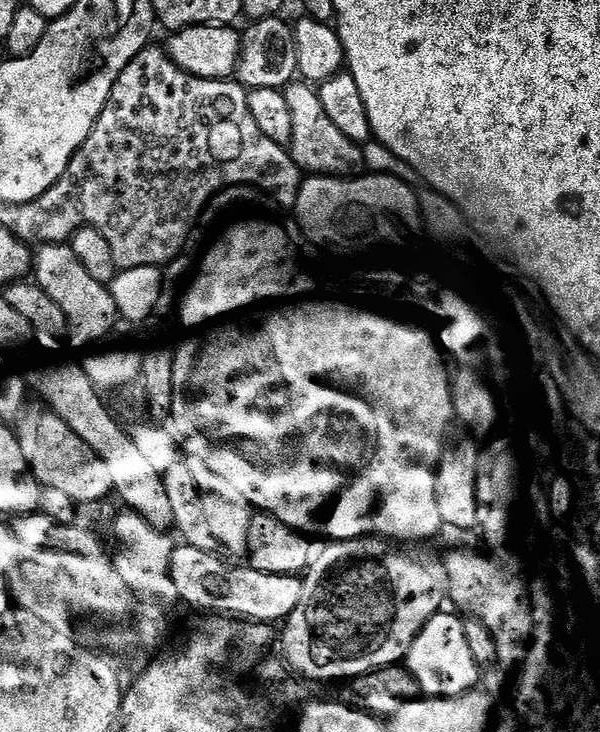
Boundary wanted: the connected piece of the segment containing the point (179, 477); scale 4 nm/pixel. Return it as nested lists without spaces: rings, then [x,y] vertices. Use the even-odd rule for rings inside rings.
[[[191,454],[185,455],[168,472],[163,473],[166,494],[170,494],[170,506],[174,509],[172,519],[175,531],[180,531],[183,543],[198,550],[214,552],[221,558],[228,555],[243,557],[248,550],[248,527],[253,509],[226,482],[226,478],[214,474],[206,462]]]

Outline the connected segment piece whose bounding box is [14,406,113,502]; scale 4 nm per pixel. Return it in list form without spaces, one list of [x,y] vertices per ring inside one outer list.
[[[29,407],[19,417],[14,428],[20,439],[22,454],[26,454],[26,462],[32,467],[36,481],[42,486],[54,486],[57,490],[63,490],[78,502],[111,497],[113,490],[106,462],[102,462],[102,458],[98,458],[98,454],[94,454],[94,450],[90,450],[90,446],[82,442],[82,438],[78,438],[70,426],[66,426],[61,416],[47,407],[39,407]]]

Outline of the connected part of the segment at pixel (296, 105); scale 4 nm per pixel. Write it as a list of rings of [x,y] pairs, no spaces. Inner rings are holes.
[[[299,82],[290,91],[292,106],[292,138],[290,151],[292,159],[308,174],[340,176],[352,174],[356,167],[364,164],[364,148],[352,141],[329,118],[321,93],[311,83]]]

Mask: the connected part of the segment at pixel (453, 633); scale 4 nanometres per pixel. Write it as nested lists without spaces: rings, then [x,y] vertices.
[[[441,610],[428,619],[404,659],[404,666],[420,686],[421,693],[431,699],[463,696],[477,687],[480,665],[474,662],[467,645],[464,620],[454,614]]]

